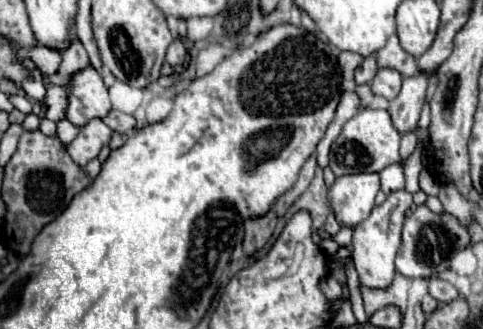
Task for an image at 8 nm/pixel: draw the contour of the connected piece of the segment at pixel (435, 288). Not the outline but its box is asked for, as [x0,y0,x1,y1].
[428,277,458,303]

